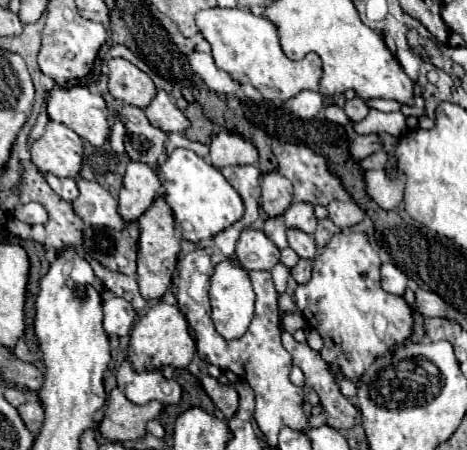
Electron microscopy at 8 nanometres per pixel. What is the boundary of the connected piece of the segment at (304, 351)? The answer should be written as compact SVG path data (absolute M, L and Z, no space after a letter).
M283 330L283 346L285 346L285 350L293 356L293 364L303 370L303 374L305 374L305 384L311 386L313 390L317 390L319 400L321 400L321 404L323 404L323 412L321 412L319 416L313 416L313 418L311 418L311 426L329 424L329 426L333 426L333 428L337 428L337 430L349 430L349 428L353 428L355 422L357 422L359 410L341 394L335 374L331 372L329 364L319 356L319 352L311 350L309 344L305 344L305 342L303 342L303 344L297 342L297 340L295 340L289 332L285 332L285 330Z

